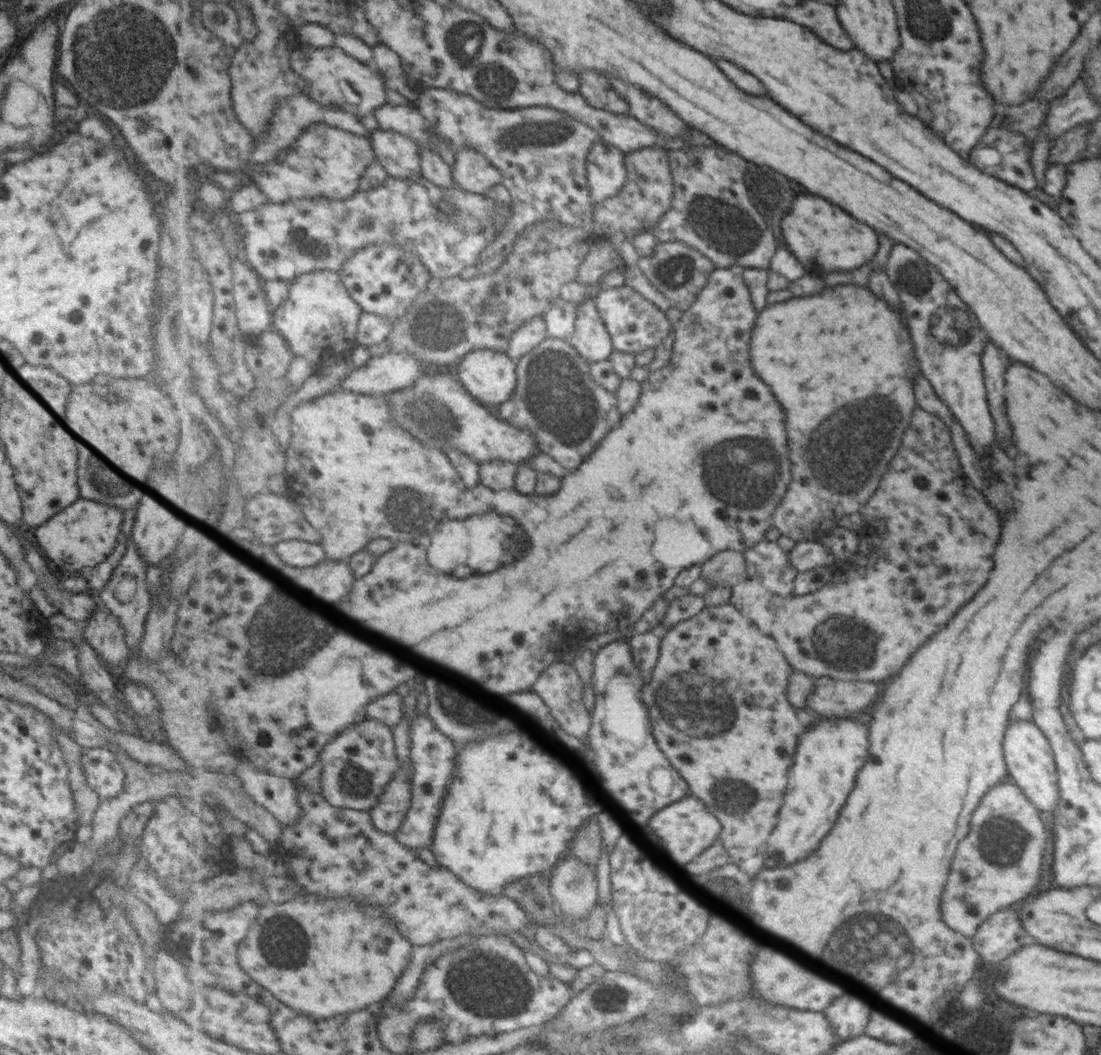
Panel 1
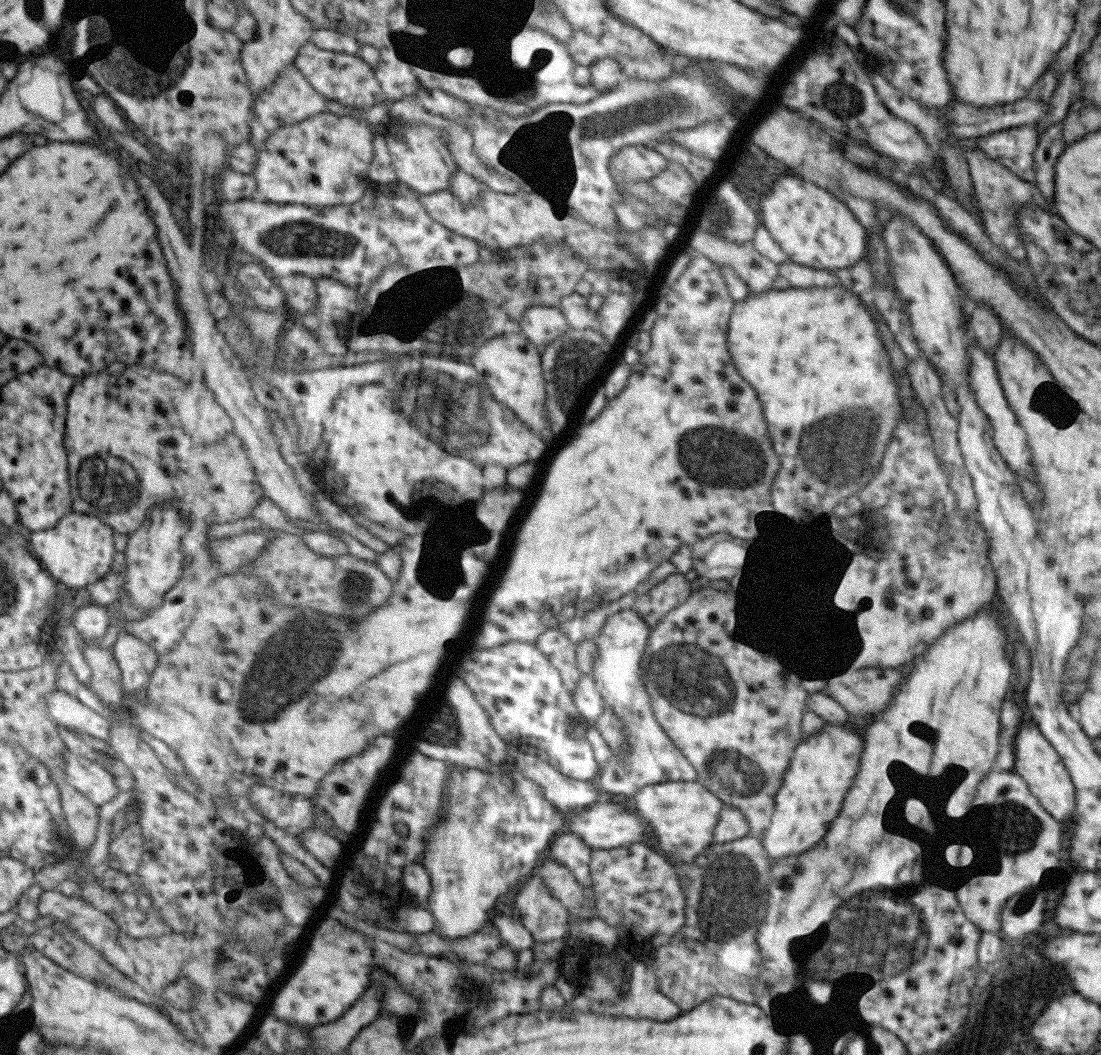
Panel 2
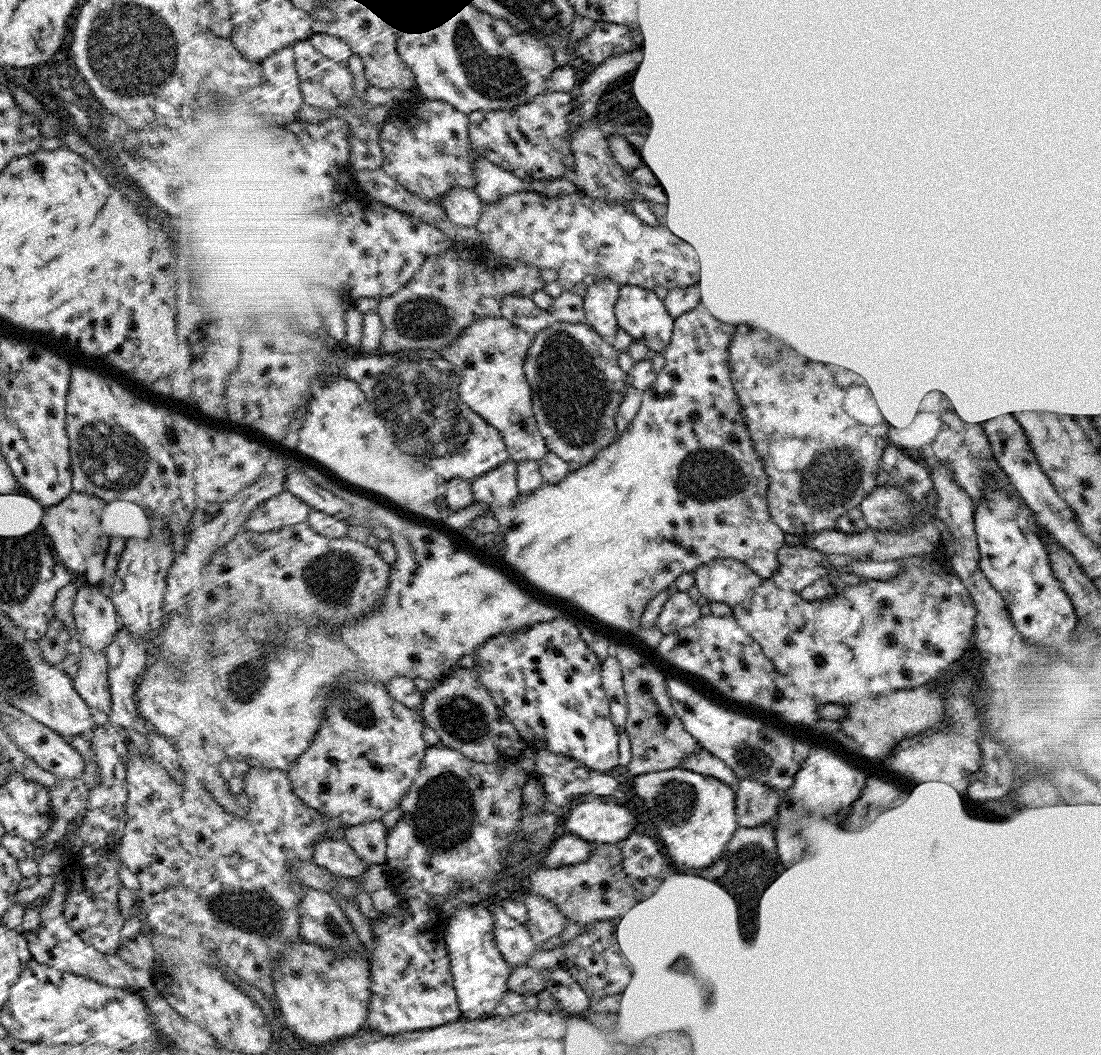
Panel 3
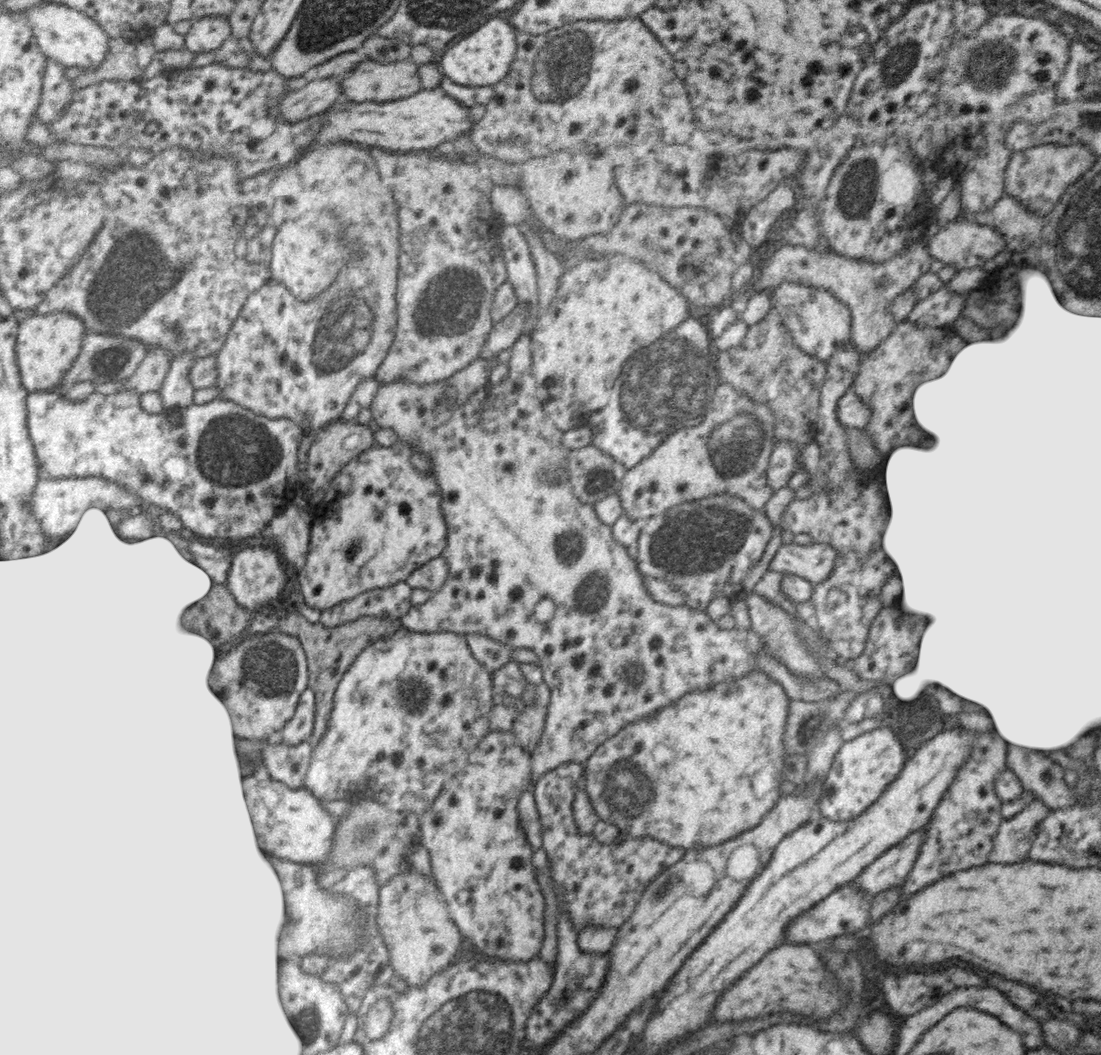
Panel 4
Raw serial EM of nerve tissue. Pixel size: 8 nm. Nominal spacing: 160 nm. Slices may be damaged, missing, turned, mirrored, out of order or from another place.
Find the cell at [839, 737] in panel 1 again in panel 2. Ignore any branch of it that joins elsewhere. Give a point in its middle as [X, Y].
[813, 797]

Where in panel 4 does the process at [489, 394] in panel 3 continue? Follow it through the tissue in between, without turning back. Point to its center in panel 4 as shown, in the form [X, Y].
[728, 454]

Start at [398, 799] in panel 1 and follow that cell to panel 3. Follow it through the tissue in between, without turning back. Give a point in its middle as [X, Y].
[370, 840]

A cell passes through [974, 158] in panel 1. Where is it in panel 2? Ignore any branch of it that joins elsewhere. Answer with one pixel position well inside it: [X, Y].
[1012, 148]

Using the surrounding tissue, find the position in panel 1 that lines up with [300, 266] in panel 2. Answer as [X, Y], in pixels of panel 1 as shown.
[286, 272]

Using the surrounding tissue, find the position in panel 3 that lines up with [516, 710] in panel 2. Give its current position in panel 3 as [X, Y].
[548, 703]

